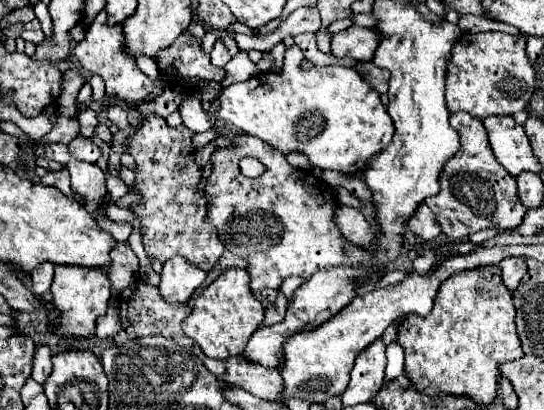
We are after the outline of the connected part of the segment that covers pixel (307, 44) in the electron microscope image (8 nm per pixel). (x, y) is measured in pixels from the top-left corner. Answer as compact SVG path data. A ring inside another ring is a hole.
M304 33L294 37L295 44L298 45L306 58L314 66L338 65L344 67L354 67L356 60L352 58L336 58L328 54L323 54L317 48L315 33Z

